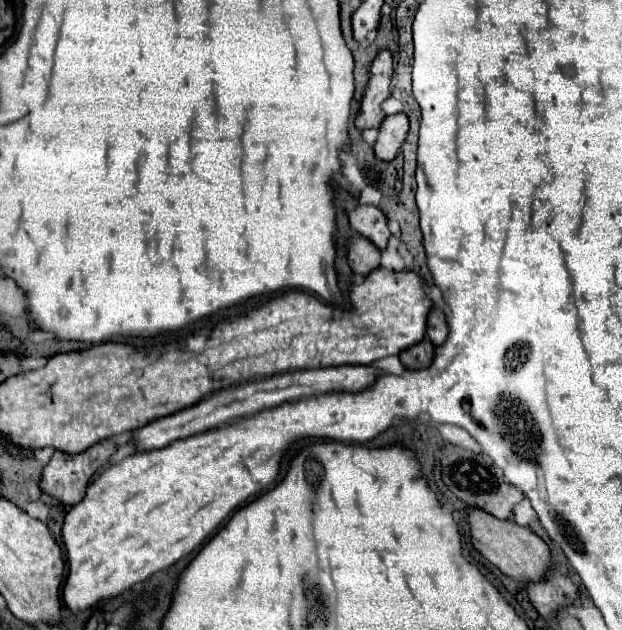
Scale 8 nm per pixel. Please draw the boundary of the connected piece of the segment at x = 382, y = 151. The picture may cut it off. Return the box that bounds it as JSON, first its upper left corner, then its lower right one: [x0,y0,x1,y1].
[375,113,409,161]

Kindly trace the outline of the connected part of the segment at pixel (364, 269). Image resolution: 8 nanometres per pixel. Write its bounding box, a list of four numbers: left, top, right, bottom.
[347,235,381,275]

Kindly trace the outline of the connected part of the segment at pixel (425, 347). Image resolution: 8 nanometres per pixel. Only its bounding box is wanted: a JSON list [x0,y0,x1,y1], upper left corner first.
[399,337,435,369]

